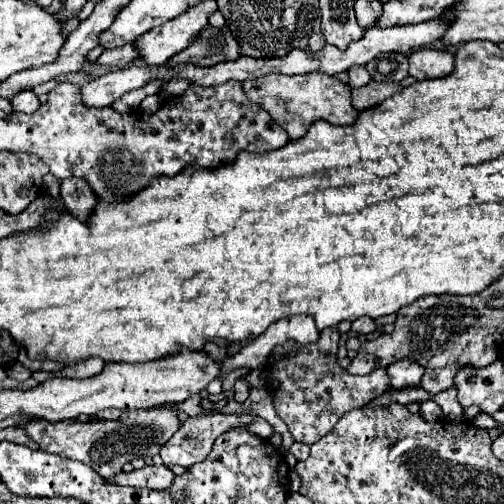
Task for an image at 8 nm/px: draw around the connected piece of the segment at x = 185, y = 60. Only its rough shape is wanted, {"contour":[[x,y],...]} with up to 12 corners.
{"contour":[[208,26],[166,64],[214,66],[240,58],[228,28]]}

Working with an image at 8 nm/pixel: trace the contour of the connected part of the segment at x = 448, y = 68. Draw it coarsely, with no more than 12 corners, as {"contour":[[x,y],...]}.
{"contour":[[422,48],[412,52],[410,76],[416,80],[452,74],[450,50]]}

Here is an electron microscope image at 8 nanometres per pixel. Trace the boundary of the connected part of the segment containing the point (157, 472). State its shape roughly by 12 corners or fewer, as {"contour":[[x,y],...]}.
{"contour":[[166,466],[120,472],[108,484],[164,490],[174,474]]}

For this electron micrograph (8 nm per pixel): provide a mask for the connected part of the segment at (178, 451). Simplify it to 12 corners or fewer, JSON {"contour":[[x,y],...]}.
{"contour":[[254,414],[188,418],[160,450],[164,464],[190,468],[214,440]]}

